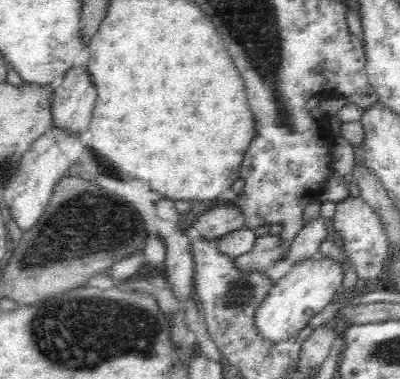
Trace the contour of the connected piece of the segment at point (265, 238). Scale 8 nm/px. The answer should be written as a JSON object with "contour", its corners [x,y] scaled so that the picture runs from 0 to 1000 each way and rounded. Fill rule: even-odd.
{"contour":[[[663,617],[638,631],[623,665],[580,681],[600,718],[663,718],[680,697],[708,681],[723,646],[698,646],[698,625]]]}

